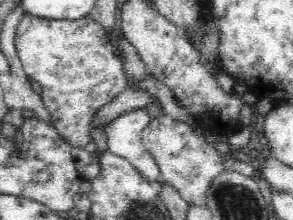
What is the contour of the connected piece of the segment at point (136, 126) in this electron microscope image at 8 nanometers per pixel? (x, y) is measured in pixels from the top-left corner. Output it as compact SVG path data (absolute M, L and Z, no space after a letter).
M137 108L123 112L110 121L104 131L108 151L128 160L148 181L160 181L160 168L147 152L141 137L142 131L157 113L156 108Z

